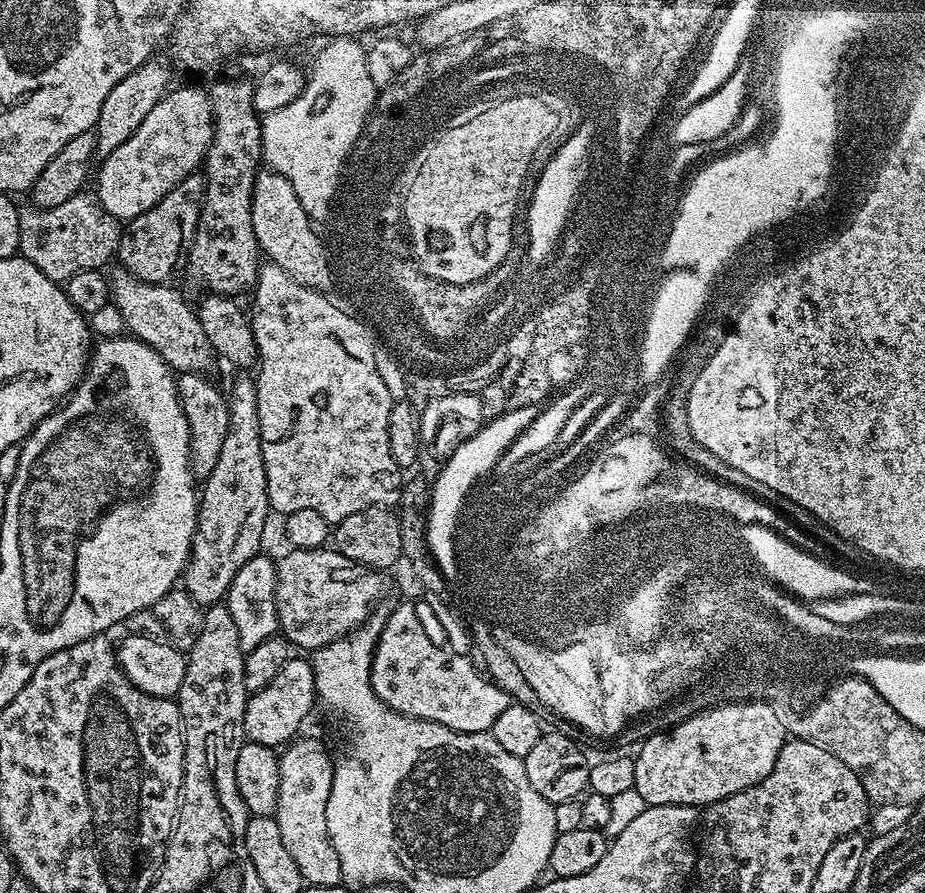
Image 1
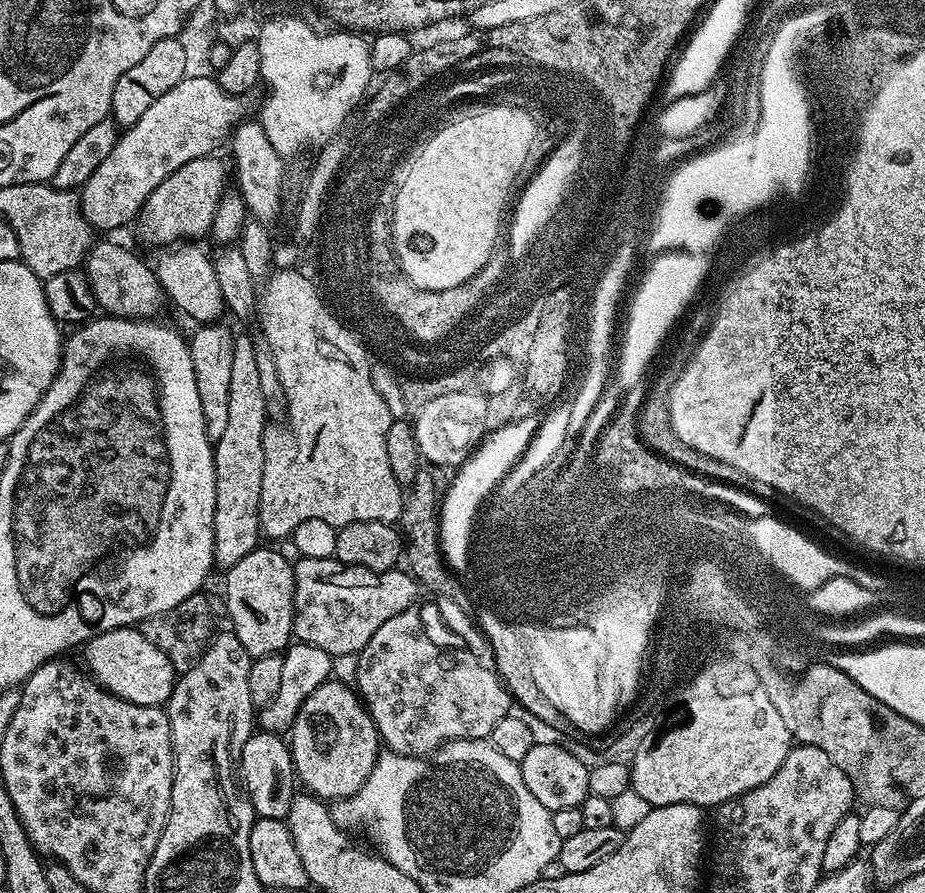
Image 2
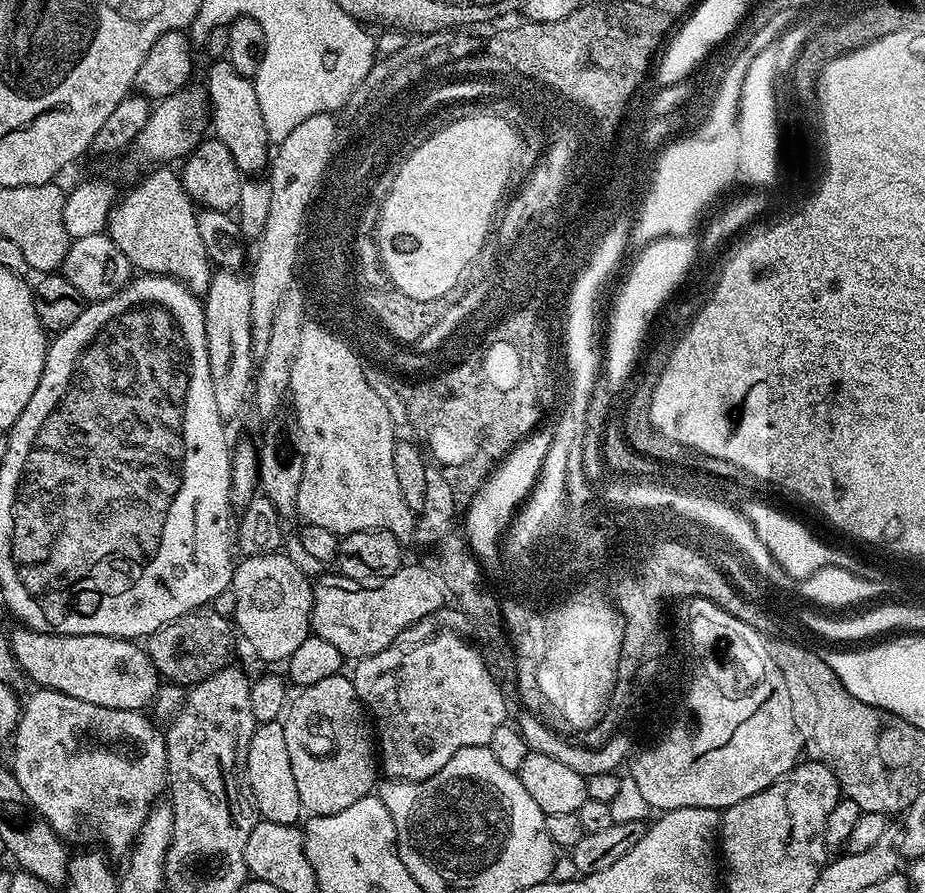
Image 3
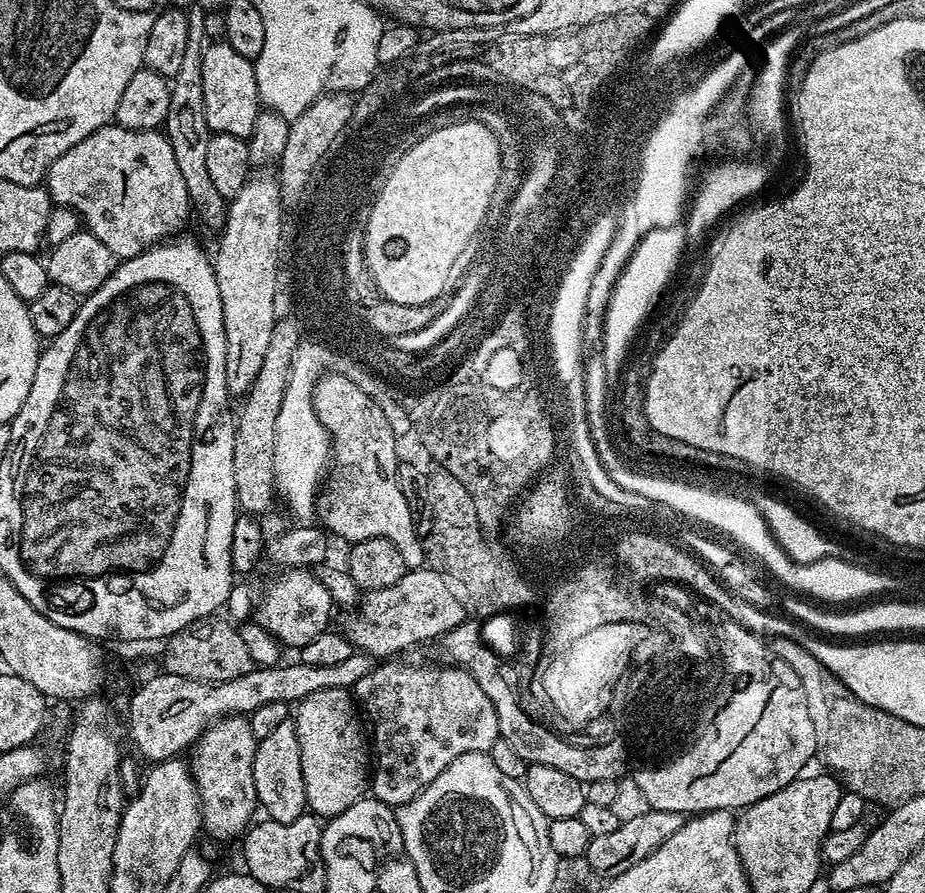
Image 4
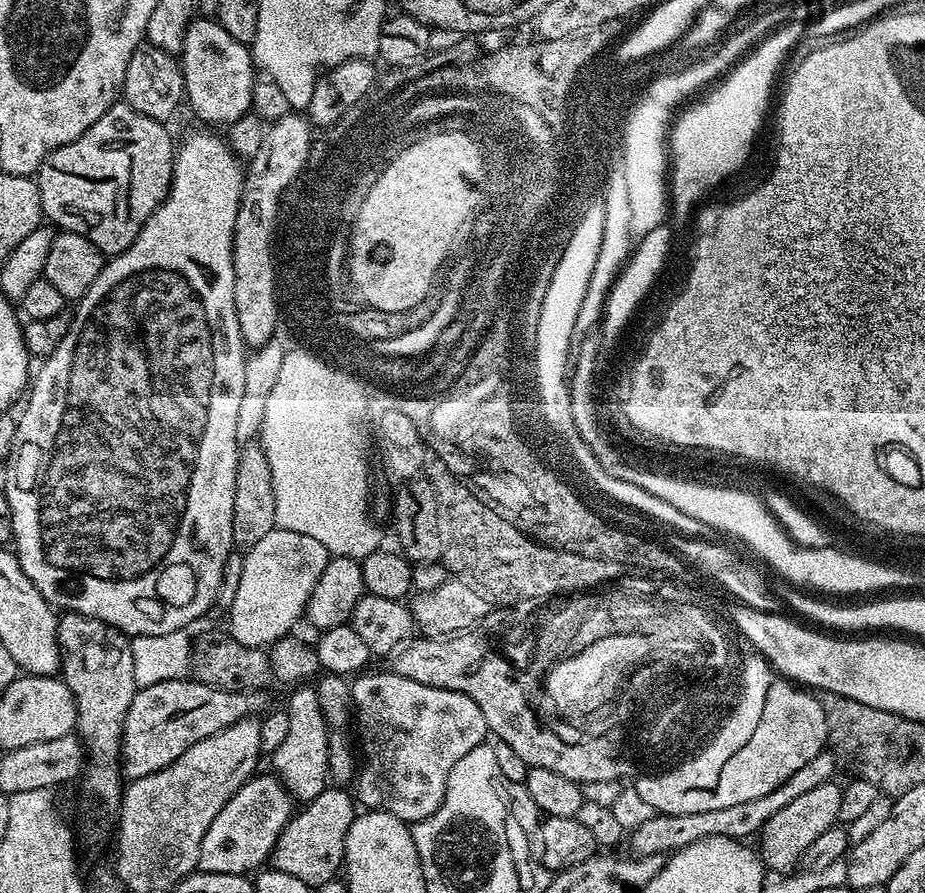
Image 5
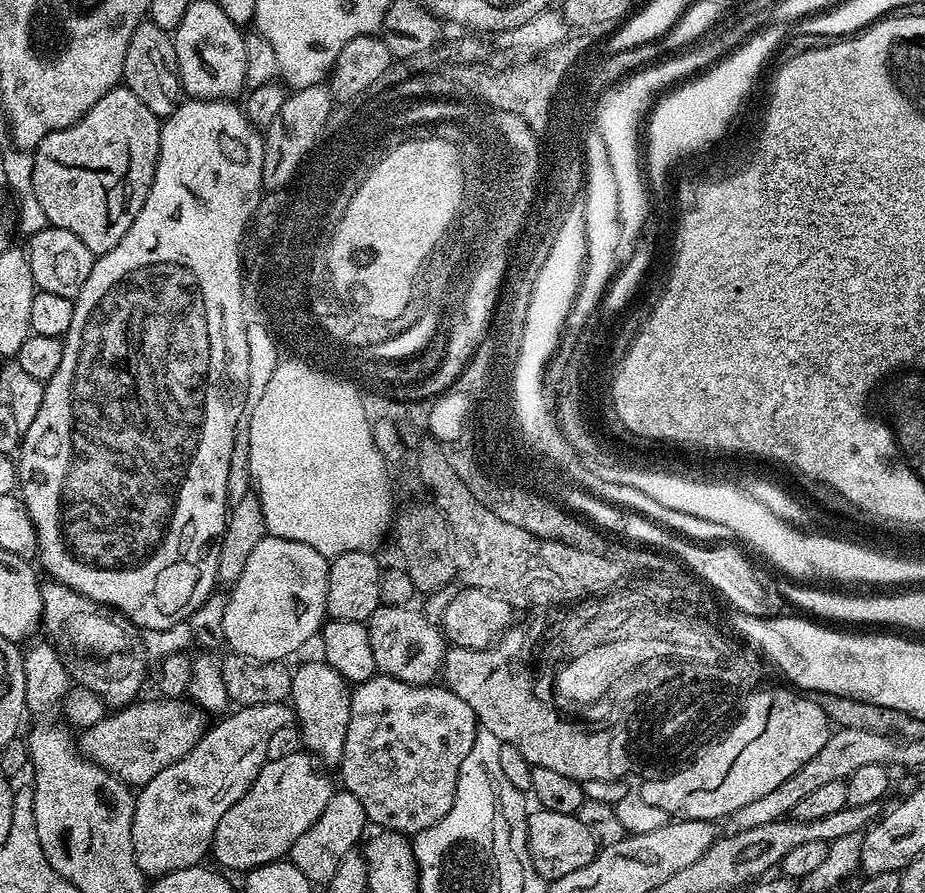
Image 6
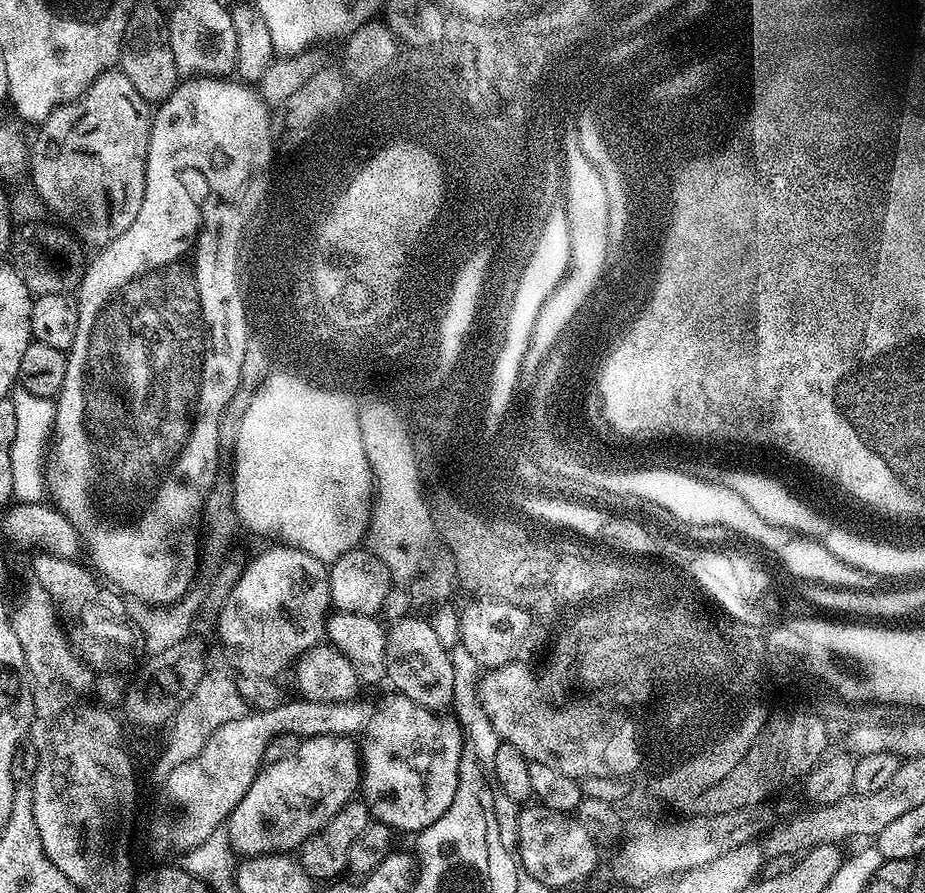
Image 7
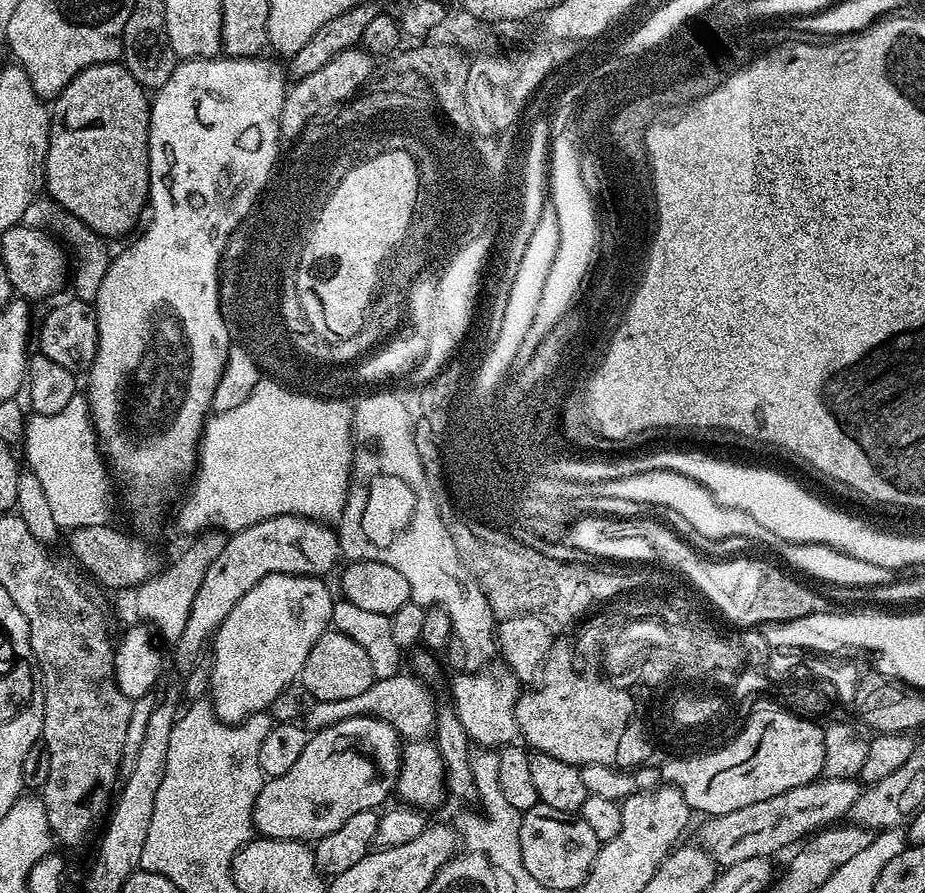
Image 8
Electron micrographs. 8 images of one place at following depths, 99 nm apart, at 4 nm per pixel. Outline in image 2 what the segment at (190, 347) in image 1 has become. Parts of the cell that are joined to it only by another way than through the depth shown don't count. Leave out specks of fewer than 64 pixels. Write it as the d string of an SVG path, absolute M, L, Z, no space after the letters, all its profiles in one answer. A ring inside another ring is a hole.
M104 240L93 243L91 250L88 251L88 258L82 265L82 271L88 277L90 290L94 290L97 309L103 310L109 316L131 316L133 318L152 318L157 315L156 311L160 308L162 293L160 283L156 275L152 273L152 267L147 259L143 260L140 256L135 256L128 248L123 248L120 244L111 244Z

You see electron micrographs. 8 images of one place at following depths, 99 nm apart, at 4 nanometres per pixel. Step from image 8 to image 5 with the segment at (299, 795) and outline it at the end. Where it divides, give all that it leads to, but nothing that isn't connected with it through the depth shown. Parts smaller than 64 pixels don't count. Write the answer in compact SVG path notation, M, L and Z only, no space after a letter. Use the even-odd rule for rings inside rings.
M260 775L247 780L210 822L198 854L199 871L243 876L255 873L271 857L272 848L294 815L294 801L275 775Z

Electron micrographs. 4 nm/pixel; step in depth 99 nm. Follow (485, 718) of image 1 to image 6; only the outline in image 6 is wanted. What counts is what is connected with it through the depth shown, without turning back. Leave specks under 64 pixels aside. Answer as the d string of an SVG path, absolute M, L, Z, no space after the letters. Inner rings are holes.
M377 674L352 688L350 722L346 726L346 742L342 746L342 758L338 765L338 771L340 771L340 780L344 783L341 784L343 791L354 794L354 798L358 798L358 802L362 802L362 810L373 825L377 824L375 826L377 829L401 834L421 832L439 822L454 802L458 770L462 770L462 758L466 758L466 754L470 754L470 746L474 746L478 725L474 710L470 710L470 706L466 706L466 702L462 702L462 698L458 698L458 694L454 694L447 686L436 687L429 684L407 684L389 676Z

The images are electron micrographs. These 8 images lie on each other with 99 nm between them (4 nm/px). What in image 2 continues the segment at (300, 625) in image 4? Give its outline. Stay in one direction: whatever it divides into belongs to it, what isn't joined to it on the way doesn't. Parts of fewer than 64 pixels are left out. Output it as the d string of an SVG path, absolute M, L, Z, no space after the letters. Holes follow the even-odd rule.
M257 546L240 562L227 569L224 604L228 607L230 630L252 657L275 656L293 643L294 564L272 548Z

